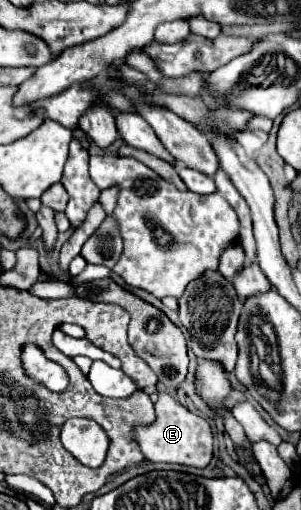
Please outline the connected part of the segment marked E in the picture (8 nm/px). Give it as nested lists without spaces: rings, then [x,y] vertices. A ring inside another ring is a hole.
[[[168,393],[158,395],[154,411],[156,411],[156,419],[150,425],[132,427],[132,439],[138,443],[144,459],[180,463],[190,467],[206,467],[212,459],[212,429],[208,421],[182,407]]]

